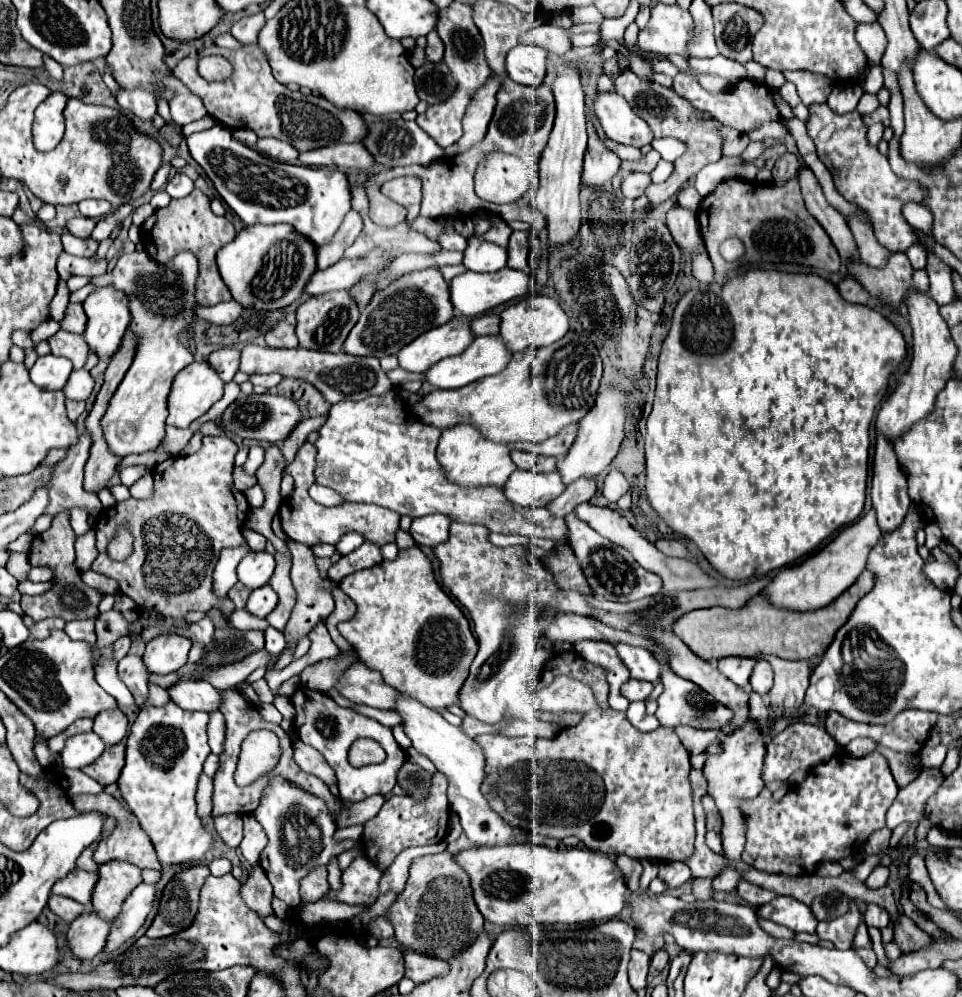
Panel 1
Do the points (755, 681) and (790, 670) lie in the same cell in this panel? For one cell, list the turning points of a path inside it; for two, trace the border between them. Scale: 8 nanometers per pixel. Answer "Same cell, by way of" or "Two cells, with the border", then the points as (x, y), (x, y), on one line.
Two cells, with the border (758, 659), (768, 661), (774, 672), (773, 687), (765, 698)

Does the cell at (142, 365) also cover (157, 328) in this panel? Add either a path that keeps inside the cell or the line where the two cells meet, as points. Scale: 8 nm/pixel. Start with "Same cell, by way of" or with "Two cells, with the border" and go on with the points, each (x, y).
Same cell, by way of (152, 347)

